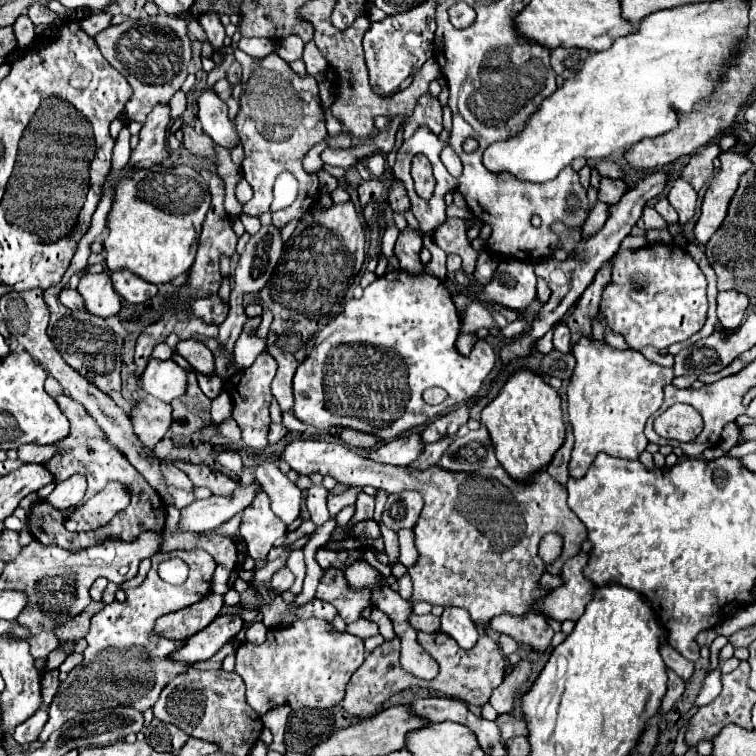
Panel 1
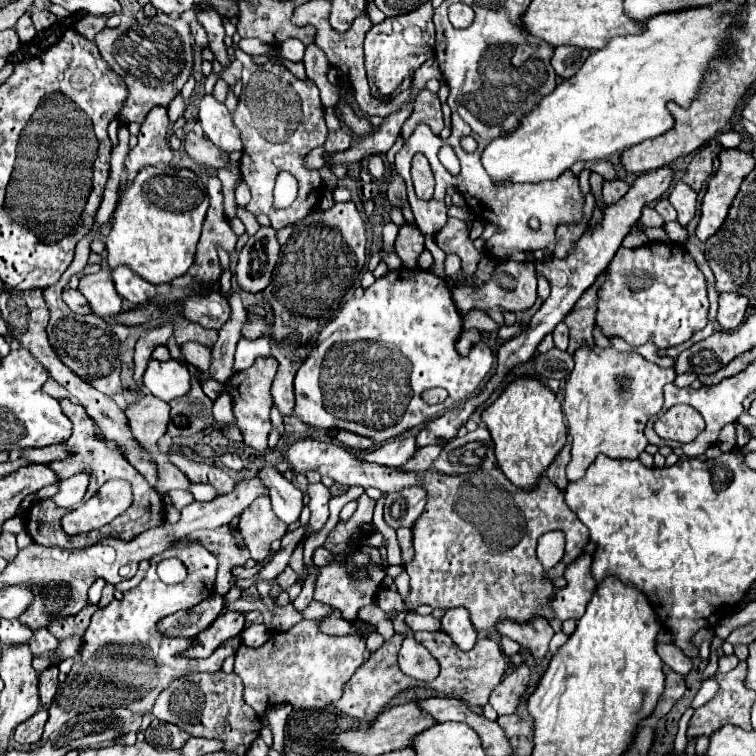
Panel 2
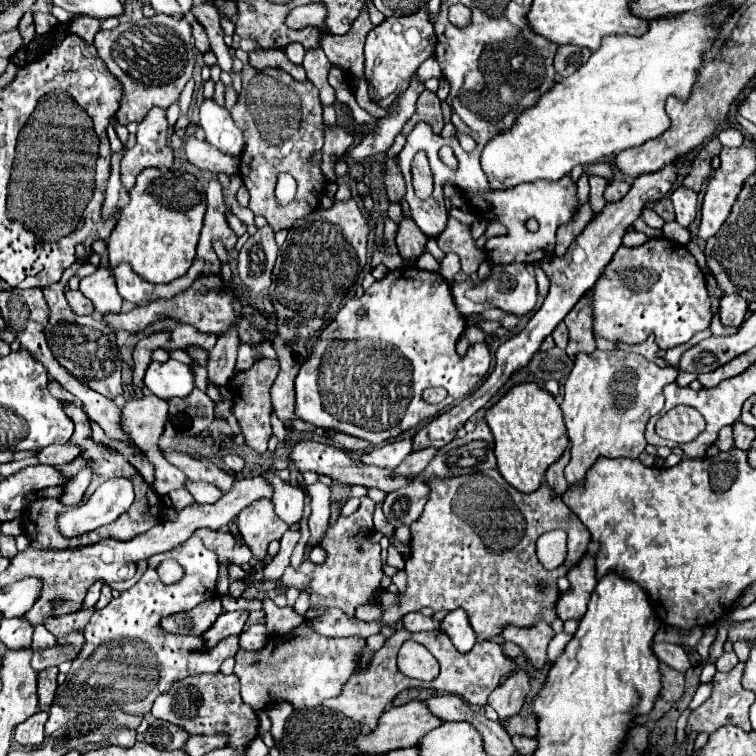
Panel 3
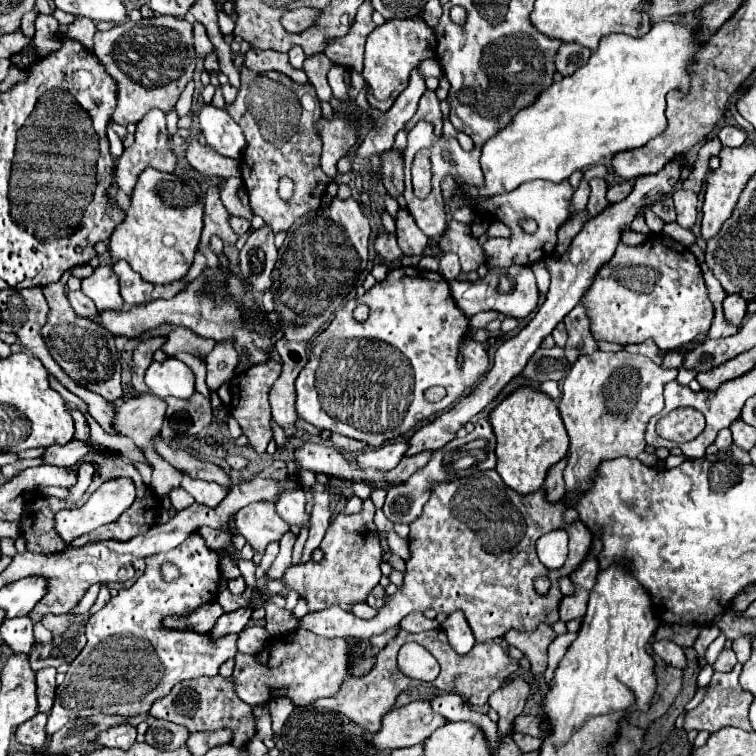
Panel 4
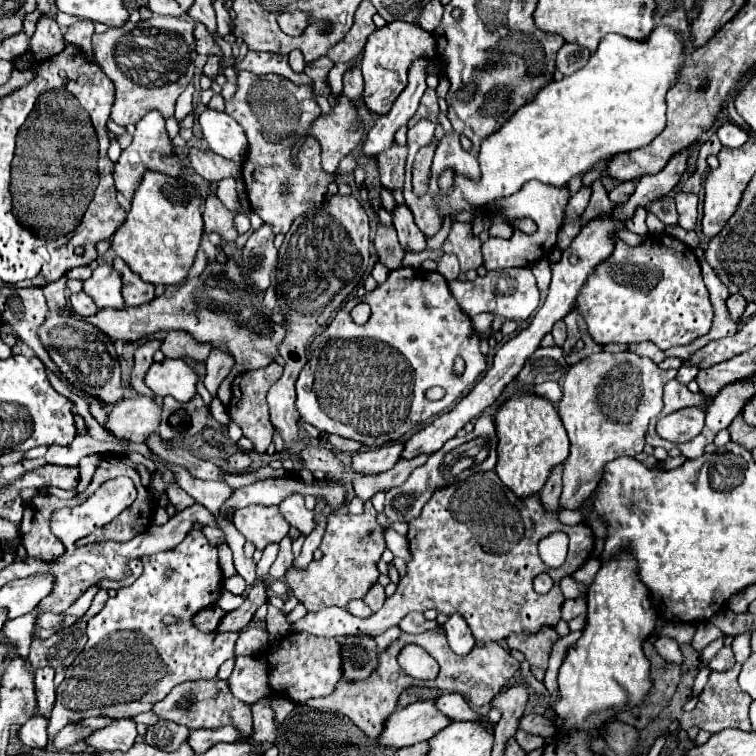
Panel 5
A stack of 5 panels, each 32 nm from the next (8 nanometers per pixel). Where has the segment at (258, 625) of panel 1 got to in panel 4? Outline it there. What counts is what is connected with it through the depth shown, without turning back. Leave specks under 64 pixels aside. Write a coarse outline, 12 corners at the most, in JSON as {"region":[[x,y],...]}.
{"region":[[248,626],[240,632],[238,652],[258,654],[268,646],[264,626]]}

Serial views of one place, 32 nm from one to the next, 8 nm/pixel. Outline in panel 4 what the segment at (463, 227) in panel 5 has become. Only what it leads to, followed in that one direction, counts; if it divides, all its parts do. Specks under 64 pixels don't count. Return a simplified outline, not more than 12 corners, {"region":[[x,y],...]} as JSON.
{"region":[[450,222],[440,250],[458,254],[464,274],[486,260],[470,226]]}

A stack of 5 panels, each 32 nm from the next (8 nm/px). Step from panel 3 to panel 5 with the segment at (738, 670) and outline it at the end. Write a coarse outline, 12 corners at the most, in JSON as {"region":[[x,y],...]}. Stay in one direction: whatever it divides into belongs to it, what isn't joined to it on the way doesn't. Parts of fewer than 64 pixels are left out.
{"region":[[740,664],[710,672],[698,704],[680,726],[750,732],[750,696]]}

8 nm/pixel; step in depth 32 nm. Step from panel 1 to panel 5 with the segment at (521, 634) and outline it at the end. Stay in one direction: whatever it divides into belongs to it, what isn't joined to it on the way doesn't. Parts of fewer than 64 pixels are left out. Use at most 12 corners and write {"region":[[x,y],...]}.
{"region":[[554,628],[534,636],[510,636],[508,648],[526,656],[542,682],[550,650],[560,636]]}

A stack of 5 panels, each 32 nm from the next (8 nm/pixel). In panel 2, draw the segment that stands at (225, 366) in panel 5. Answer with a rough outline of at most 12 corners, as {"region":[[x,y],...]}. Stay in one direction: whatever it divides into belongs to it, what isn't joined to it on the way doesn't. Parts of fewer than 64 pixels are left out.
{"region":[[238,292],[230,296],[232,318],[212,346],[208,376],[226,384],[234,374],[234,352],[246,310]]}

